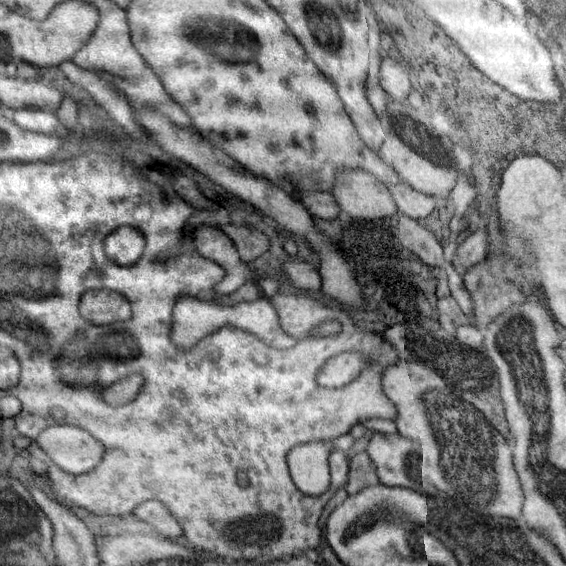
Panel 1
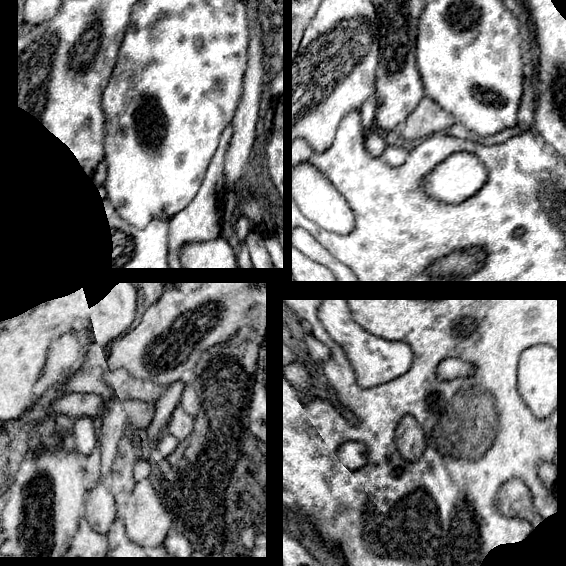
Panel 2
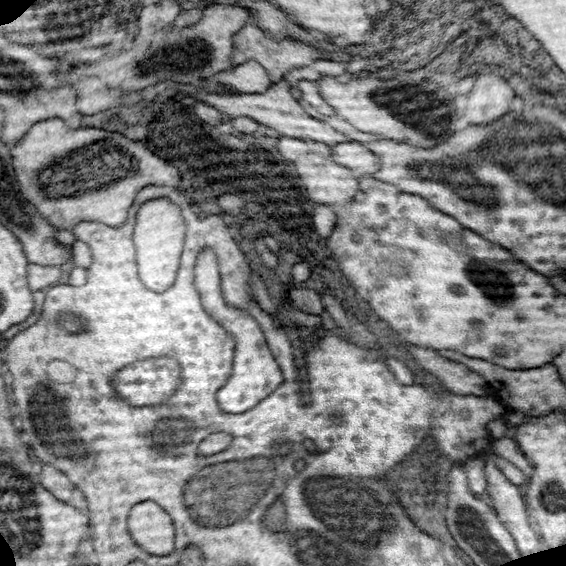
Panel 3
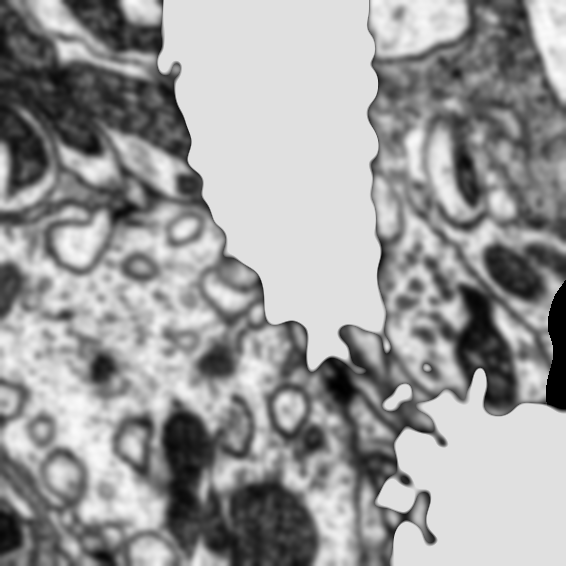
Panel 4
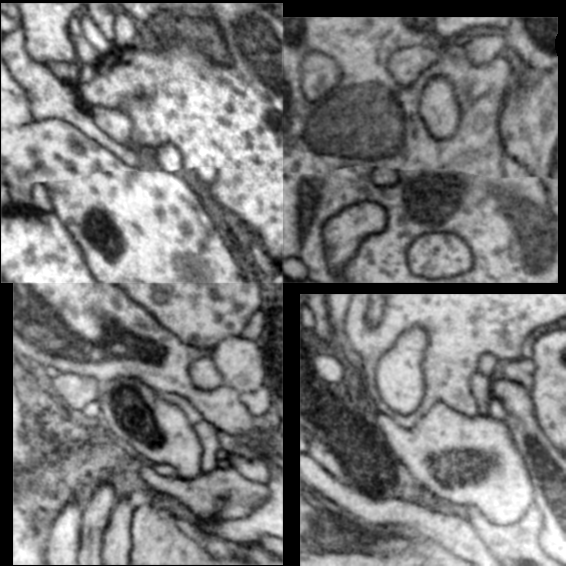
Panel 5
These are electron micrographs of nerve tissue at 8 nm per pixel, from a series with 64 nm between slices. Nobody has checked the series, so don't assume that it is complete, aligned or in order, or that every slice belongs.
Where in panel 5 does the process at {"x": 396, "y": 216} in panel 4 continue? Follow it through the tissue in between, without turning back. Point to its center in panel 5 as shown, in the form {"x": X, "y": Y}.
{"x": 241, "y": 360}

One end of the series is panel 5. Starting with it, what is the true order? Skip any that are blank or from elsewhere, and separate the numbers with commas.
5, 3, 2, 1, 4

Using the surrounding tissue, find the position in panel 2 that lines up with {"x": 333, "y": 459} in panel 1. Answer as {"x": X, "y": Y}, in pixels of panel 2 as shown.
{"x": 424, "y": 162}

